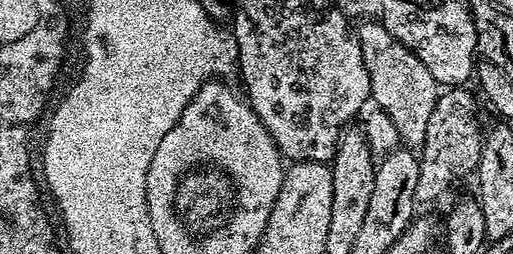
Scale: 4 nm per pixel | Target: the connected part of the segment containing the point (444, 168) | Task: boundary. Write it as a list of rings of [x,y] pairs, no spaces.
[[[450,86],[439,95],[436,106],[432,110],[432,118],[428,118],[428,134],[424,134],[424,142],[420,149],[418,177],[416,178],[415,205],[430,204],[438,200],[461,176],[466,176],[477,169],[484,143],[484,132],[478,129],[478,104],[466,86]]]

